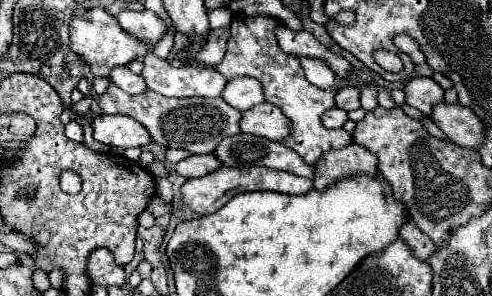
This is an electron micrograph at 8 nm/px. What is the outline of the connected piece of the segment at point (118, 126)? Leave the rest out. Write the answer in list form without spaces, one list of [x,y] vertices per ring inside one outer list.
[[[97,115],[93,119],[93,137],[111,147],[145,147],[151,143],[149,131],[125,115]]]

